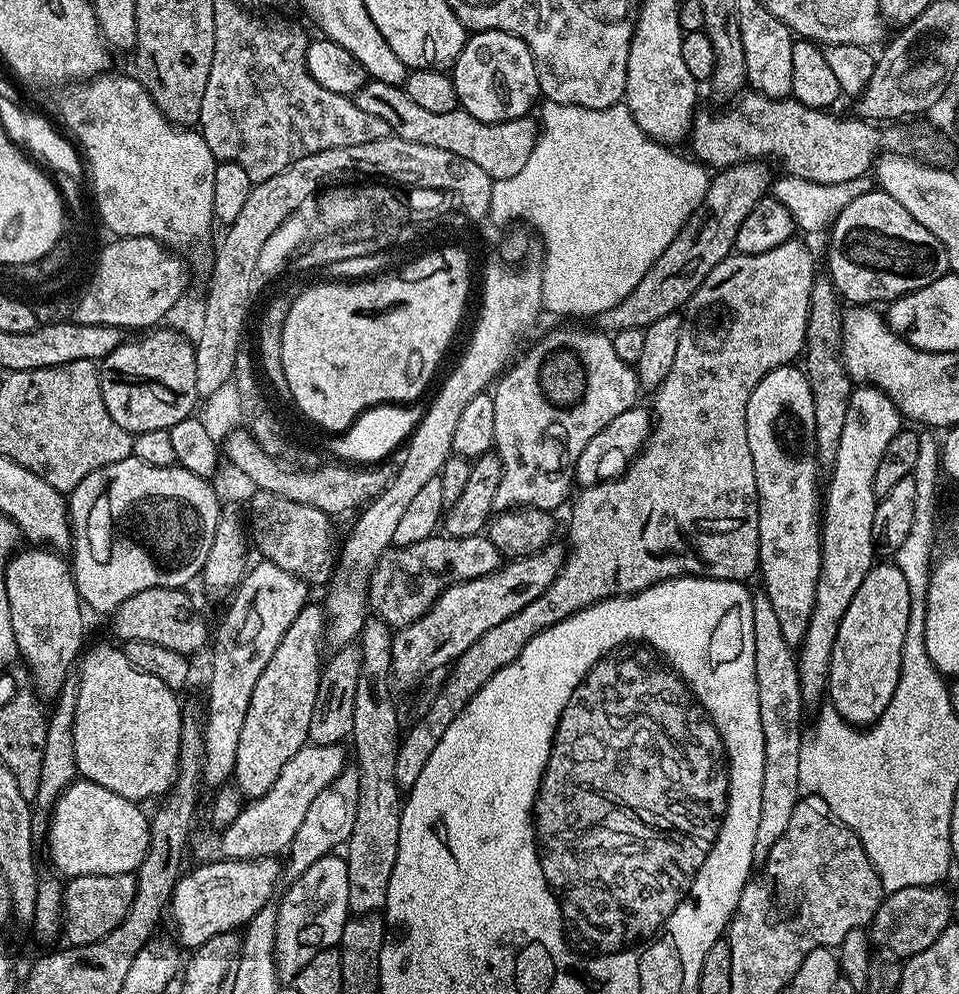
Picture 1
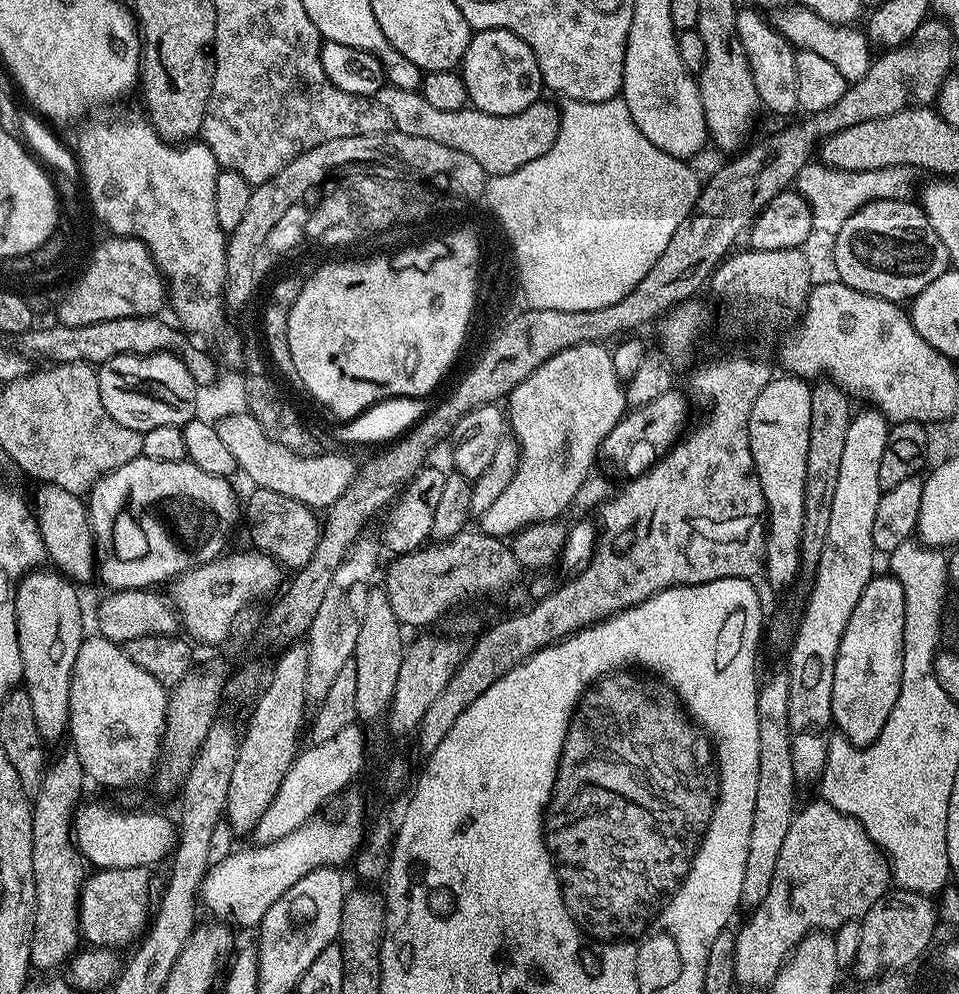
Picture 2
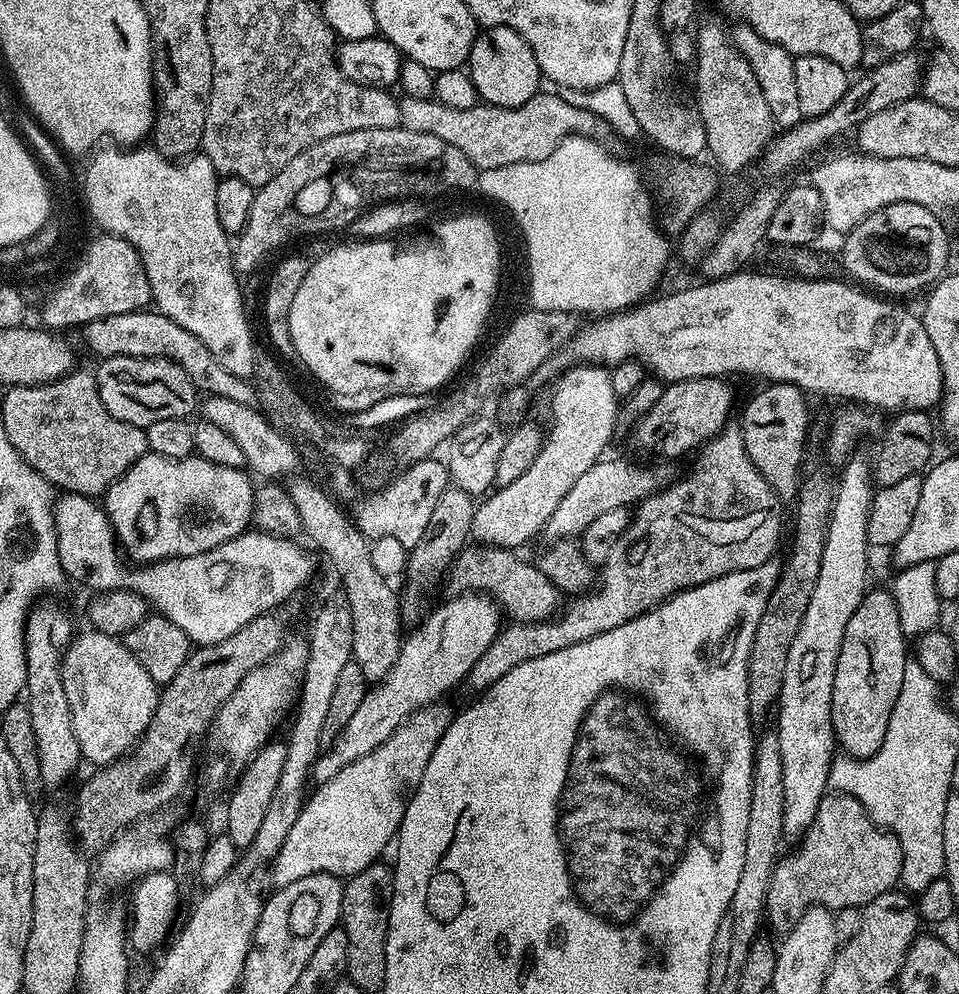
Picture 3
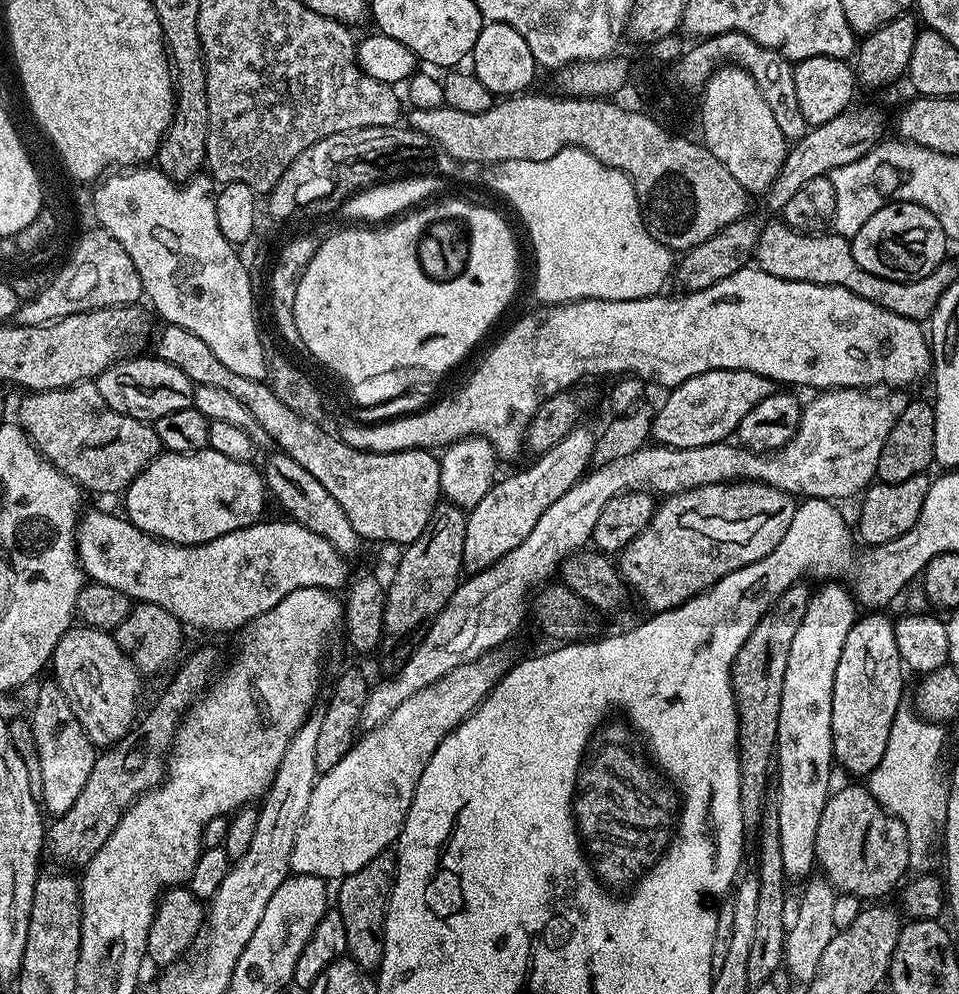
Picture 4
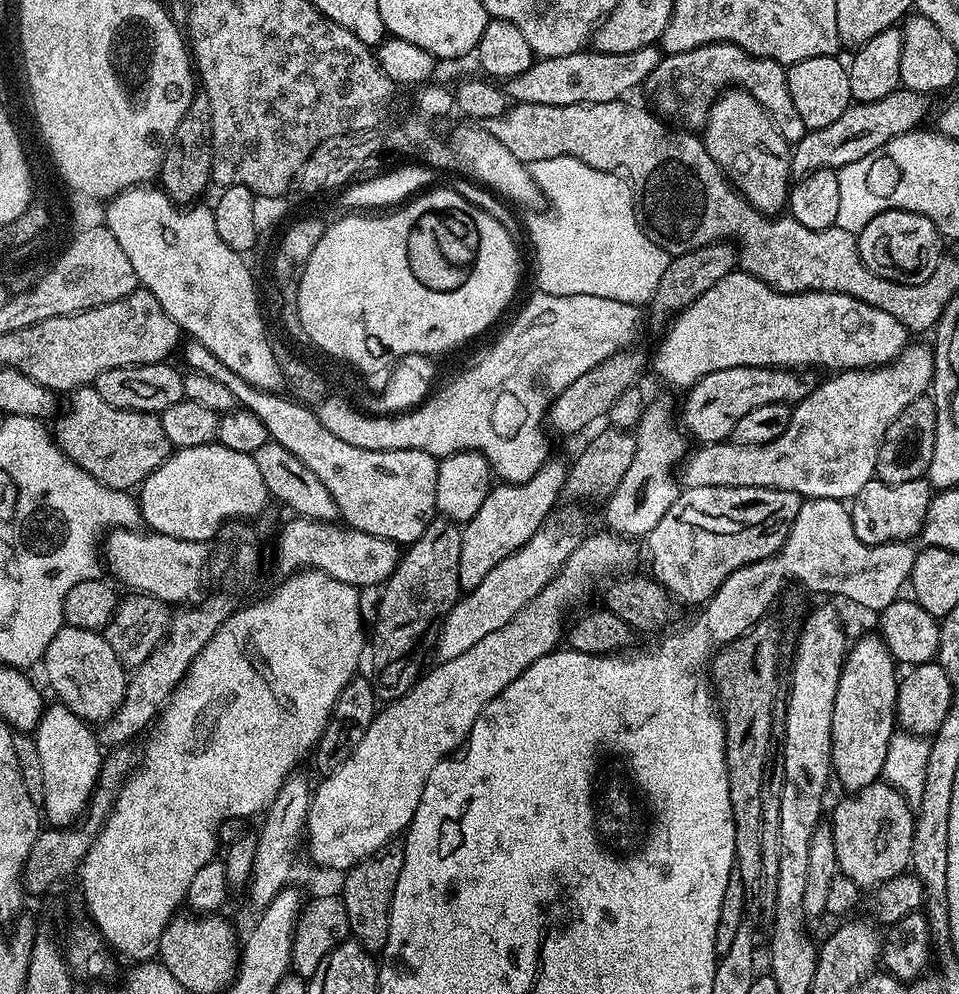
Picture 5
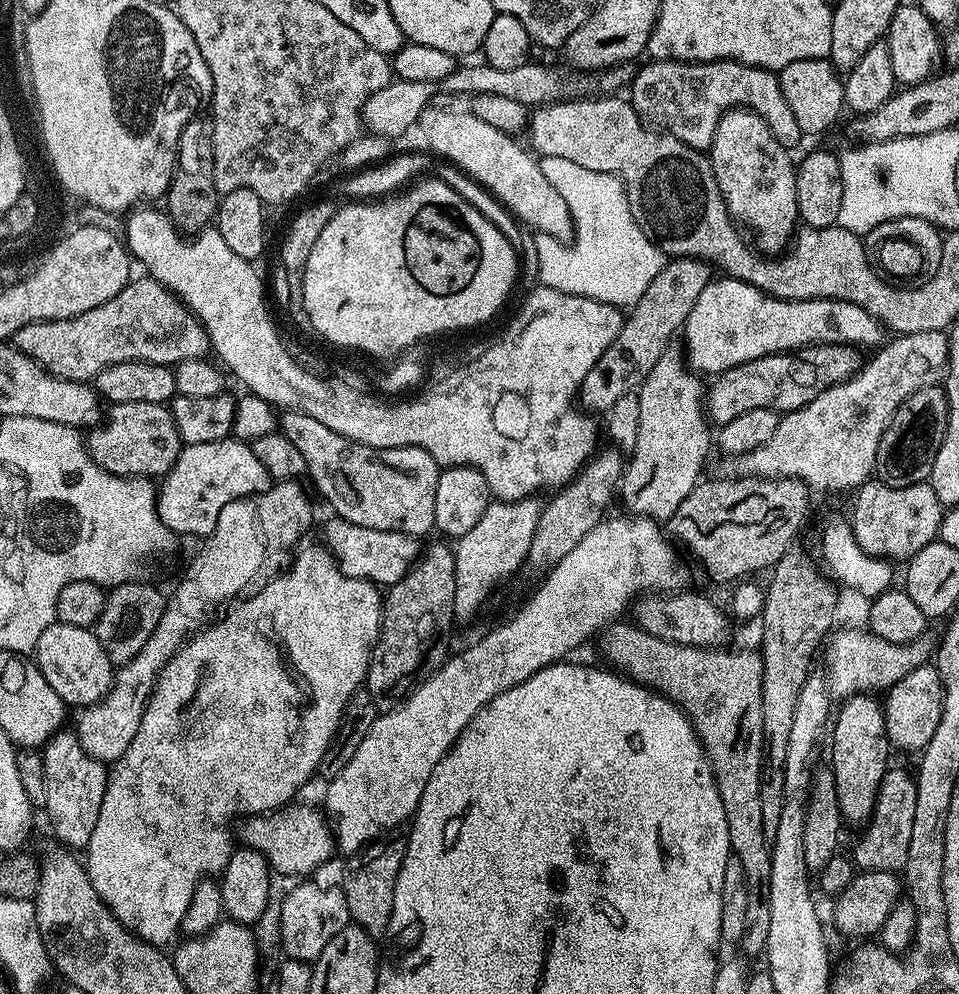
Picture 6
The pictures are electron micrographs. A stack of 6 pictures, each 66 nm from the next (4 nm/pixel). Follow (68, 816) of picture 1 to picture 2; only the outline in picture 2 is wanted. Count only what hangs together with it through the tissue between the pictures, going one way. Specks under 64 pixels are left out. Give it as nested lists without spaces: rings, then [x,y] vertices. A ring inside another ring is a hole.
[[[90,802],[79,805],[76,815],[73,816],[73,839],[80,851],[81,857],[87,862],[94,864],[97,869],[132,869],[151,867],[152,864],[167,859],[175,851],[179,840],[178,830],[175,823],[162,814],[148,814],[146,812],[130,812],[120,810],[102,802]]]

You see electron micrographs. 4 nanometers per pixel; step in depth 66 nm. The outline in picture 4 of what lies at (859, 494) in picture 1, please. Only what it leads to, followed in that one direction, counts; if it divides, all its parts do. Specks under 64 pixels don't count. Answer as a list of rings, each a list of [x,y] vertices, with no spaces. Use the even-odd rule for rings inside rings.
[[[824,582],[819,587],[813,591],[802,626],[798,626],[790,642],[790,658],[786,658],[782,702],[778,710],[778,734],[774,737],[774,792],[777,792],[774,807],[778,814],[782,866],[792,882],[809,877],[812,867],[815,869],[818,864],[818,822],[822,822],[822,810],[826,810],[826,802],[834,788],[830,726],[834,670],[838,670],[846,634],[850,634],[858,619],[857,601],[843,583]]]

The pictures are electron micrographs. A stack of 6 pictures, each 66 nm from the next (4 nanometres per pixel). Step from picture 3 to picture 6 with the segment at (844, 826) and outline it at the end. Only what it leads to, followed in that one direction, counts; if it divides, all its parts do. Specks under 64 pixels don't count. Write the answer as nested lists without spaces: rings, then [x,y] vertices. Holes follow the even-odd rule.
[[[896,766],[889,767],[882,778],[876,795],[876,805],[871,818],[863,825],[860,837],[856,840],[856,849],[850,852],[857,869],[865,872],[899,873],[906,862],[910,850],[910,833],[914,827],[914,798],[916,781],[911,771],[903,772]]]

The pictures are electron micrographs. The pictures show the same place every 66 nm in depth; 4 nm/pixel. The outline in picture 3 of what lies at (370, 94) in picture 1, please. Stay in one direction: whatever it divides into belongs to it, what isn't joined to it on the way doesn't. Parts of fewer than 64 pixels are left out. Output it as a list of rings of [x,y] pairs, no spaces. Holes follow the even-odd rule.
[[[541,90],[530,98],[530,102],[522,102],[517,108],[499,108],[493,104],[477,102],[470,110],[454,110],[450,106],[442,106],[435,98],[422,99],[404,96],[399,101],[400,127],[406,130],[422,130],[426,134],[434,134],[434,138],[442,138],[442,142],[450,142],[450,146],[458,146],[466,158],[470,158],[476,169],[501,168],[514,166],[518,162],[542,162],[542,158],[550,158],[556,147],[566,136],[599,137],[602,121],[587,106],[572,104],[561,96],[551,96],[547,90]]]

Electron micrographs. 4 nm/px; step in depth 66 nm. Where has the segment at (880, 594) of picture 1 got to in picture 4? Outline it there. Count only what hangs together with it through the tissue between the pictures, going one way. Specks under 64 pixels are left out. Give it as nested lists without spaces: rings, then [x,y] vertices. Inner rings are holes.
[[[872,610],[867,614],[861,615],[854,622],[854,626],[850,630],[850,634],[846,634],[846,642],[842,645],[842,658],[838,658],[838,670],[834,670],[834,698],[832,699],[832,709],[830,710],[830,726],[832,727],[832,754],[837,765],[840,764],[848,772],[853,772],[853,777],[864,778],[868,773],[875,770],[878,762],[882,762],[882,754],[886,754],[886,742],[890,742],[890,726],[894,726],[894,718],[898,714],[898,710],[902,707],[900,700],[904,696],[904,674],[906,675],[906,667],[900,660],[898,652],[898,644],[895,641],[895,626],[891,616],[880,610]]]

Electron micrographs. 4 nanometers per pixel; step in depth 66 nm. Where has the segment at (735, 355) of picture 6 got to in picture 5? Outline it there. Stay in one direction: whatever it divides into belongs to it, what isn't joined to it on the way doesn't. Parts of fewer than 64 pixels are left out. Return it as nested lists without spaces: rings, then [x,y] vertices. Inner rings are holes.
[[[734,271],[726,274],[722,282],[714,282],[702,298],[698,298],[691,306],[682,312],[677,312],[672,324],[668,328],[668,333],[664,336],[664,360],[672,364],[672,384],[681,390],[687,390],[693,384],[699,382],[706,374],[714,370],[726,370],[730,366],[766,366],[767,368],[794,368],[797,370],[816,370],[820,368],[832,368],[828,370],[863,370],[865,368],[881,368],[884,364],[891,364],[899,356],[903,348],[910,343],[910,333],[907,328],[898,322],[898,318],[890,318],[890,314],[885,314],[882,310],[874,310],[874,306],[866,306],[866,302],[858,302],[858,298],[850,298],[846,294],[834,294],[833,292],[779,292],[766,282],[754,278],[748,272]]]

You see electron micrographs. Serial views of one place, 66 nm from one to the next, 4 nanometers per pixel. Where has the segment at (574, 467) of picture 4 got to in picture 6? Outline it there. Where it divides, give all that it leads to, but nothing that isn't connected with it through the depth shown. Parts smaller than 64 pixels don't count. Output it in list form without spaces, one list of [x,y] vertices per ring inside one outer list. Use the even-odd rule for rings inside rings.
[[[536,498],[496,500],[481,520],[455,541],[454,614],[457,621],[470,619],[507,576],[525,567],[530,542],[534,542],[534,530],[540,521],[542,504],[538,501]]]

